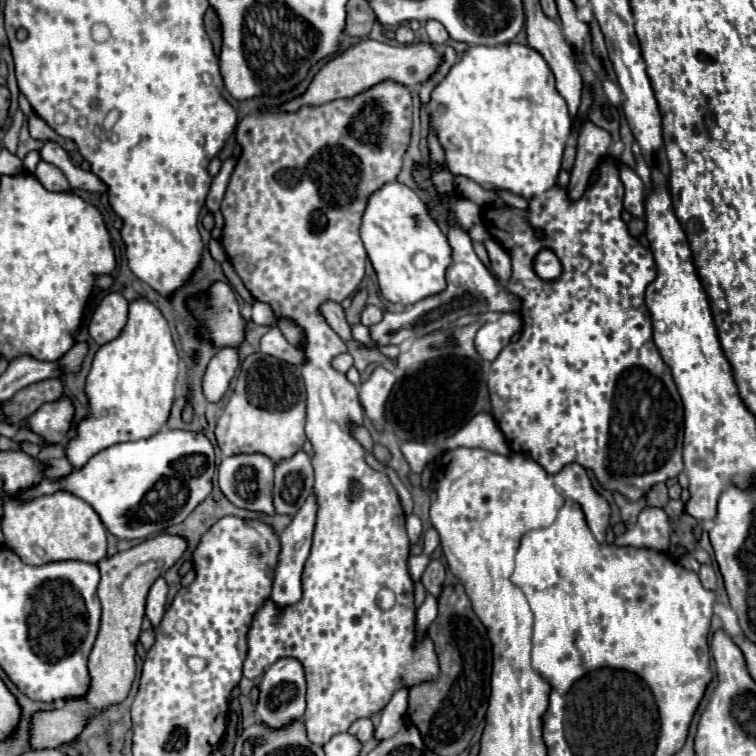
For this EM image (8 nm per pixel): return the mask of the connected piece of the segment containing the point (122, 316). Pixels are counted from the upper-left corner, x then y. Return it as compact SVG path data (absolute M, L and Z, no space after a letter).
M109 293L107 297L103 297L89 321L89 333L97 345L105 345L119 337L127 323L127 309L129 303L123 295Z

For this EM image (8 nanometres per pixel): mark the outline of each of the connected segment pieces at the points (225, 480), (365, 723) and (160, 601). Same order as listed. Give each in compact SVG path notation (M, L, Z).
M233 455L225 457L219 465L219 487L223 495L241 509L265 513L265 515L275 515L273 507L273 461L265 455Z
M367 717L357 719L357 721L351 725L349 733L351 733L351 735L355 735L361 743L365 743L365 741L369 741L369 739L373 737L373 721L371 721L371 719L367 719Z
M159 577L149 595L147 595L147 609L145 609L145 615L149 617L149 621L153 623L153 627L157 627L163 619L163 613L165 613L165 605L167 605L167 583L163 577Z

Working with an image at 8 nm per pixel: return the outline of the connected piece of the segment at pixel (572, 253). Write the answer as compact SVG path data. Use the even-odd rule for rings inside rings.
M609 155L609 159L605 163L601 163L599 167L601 167L599 179L593 185L587 187L585 195L577 203L569 203L567 191L555 185L553 189L549 189L549 191L533 197L529 201L529 209L527 211L519 211L519 209L493 209L493 207L485 207L485 211L483 211L483 223L485 223L485 227L501 243L501 247L511 255L513 277L509 279L507 289L521 299L521 319L523 319L523 331L521 331L519 341L509 343L497 355L497 359L491 363L489 397L491 397L491 413L493 413L495 421L497 421L501 433L505 435L511 451L529 455L547 473L557 473L557 471L561 471L569 463L579 463L581 467L593 471L593 475L597 477L597 483L603 489L621 493L629 501L639 501L641 497L645 497L651 491L653 485L665 483L667 479L673 479L673 477L677 477L683 471L683 459L681 459L681 449L683 449L683 403L681 403L681 397L679 397L677 387L673 383L671 371L663 363L663 359L661 359L661 355L659 355L659 351L657 351L657 347L653 343L651 313L645 307L645 289L647 289L647 285L657 275L653 253L647 247L643 247L635 237L629 235L627 225L621 219L621 211L623 211L623 183L621 183L617 167L615 167L615 157ZM533 229L543 229L545 235L547 235L547 239L545 241L535 239ZM543 245L547 245L549 249L553 249L557 253L557 257L561 259L561 265L563 265L561 277L557 281L551 281L551 283L541 281L533 273L533 257L543 249Z

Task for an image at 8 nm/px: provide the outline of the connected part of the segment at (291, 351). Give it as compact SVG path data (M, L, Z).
M269 325L269 331L265 333L265 337L262 337L260 350L266 355L287 361L287 363L293 363L293 365L303 363L303 353L283 337L283 333L277 325Z

